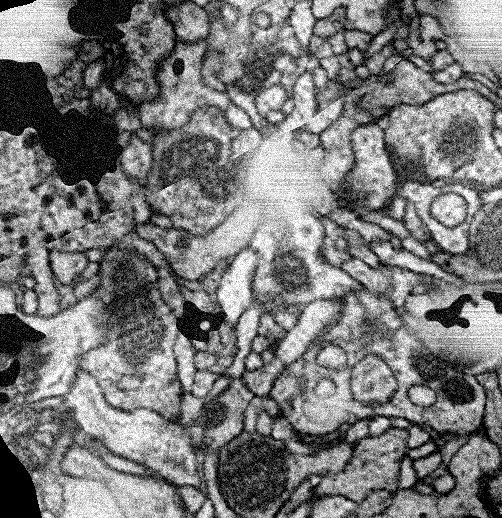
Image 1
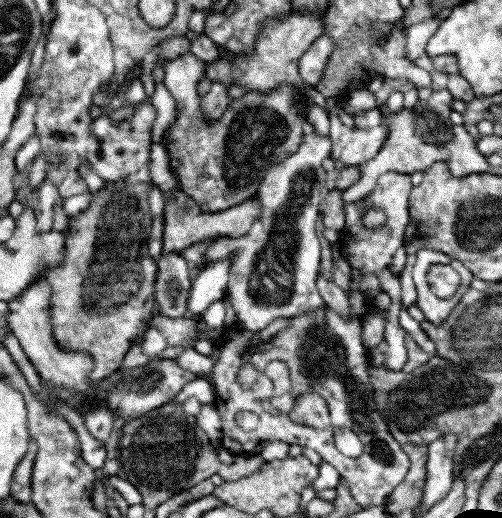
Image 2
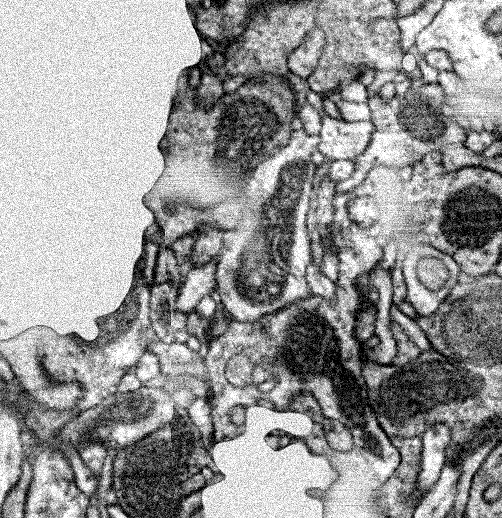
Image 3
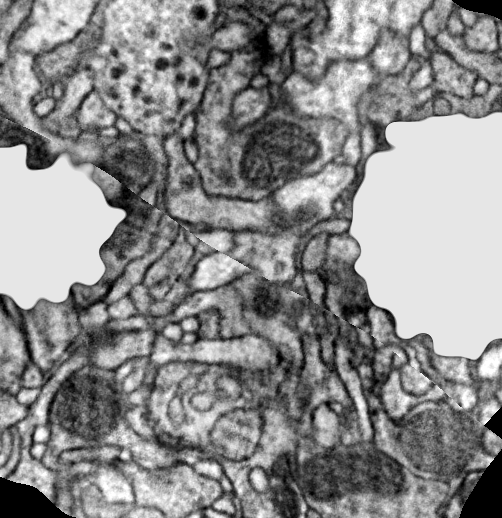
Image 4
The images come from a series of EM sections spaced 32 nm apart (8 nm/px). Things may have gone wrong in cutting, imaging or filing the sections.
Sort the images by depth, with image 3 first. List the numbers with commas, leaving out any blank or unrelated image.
3, 2, 1, 4

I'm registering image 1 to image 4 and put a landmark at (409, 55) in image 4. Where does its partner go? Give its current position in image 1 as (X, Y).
(203, 9)

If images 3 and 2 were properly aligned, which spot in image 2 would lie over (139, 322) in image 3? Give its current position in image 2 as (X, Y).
(146, 295)

